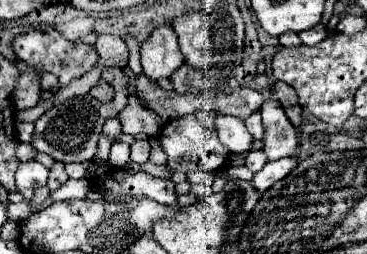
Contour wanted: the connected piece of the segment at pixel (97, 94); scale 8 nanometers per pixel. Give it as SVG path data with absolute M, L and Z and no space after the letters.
M103 79L99 81L99 87L95 89L91 89L91 95L95 97L95 99L99 99L99 101L111 101L113 99L113 87L111 85L107 85Z

